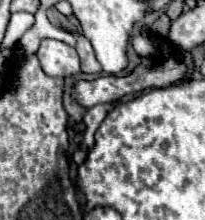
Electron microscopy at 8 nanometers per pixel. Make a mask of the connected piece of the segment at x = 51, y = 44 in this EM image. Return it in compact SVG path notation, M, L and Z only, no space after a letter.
M44 39L38 49L38 59L46 75L56 75L56 77L68 77L74 73L80 73L80 59L74 47L54 41L54 39Z

